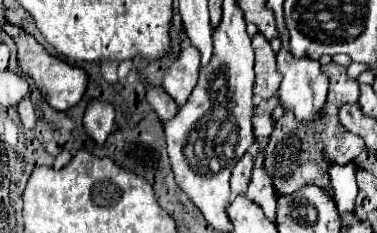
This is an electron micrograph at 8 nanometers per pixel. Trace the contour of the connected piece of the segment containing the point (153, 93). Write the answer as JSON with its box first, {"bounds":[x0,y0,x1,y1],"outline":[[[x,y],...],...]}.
{"bounds":[146,86,178,122],"outline":[[[146,86],[146,100],[152,104],[152,108],[156,110],[158,118],[162,122],[170,120],[176,112],[178,112],[178,104],[172,100],[172,96],[162,88],[162,86]]]}

